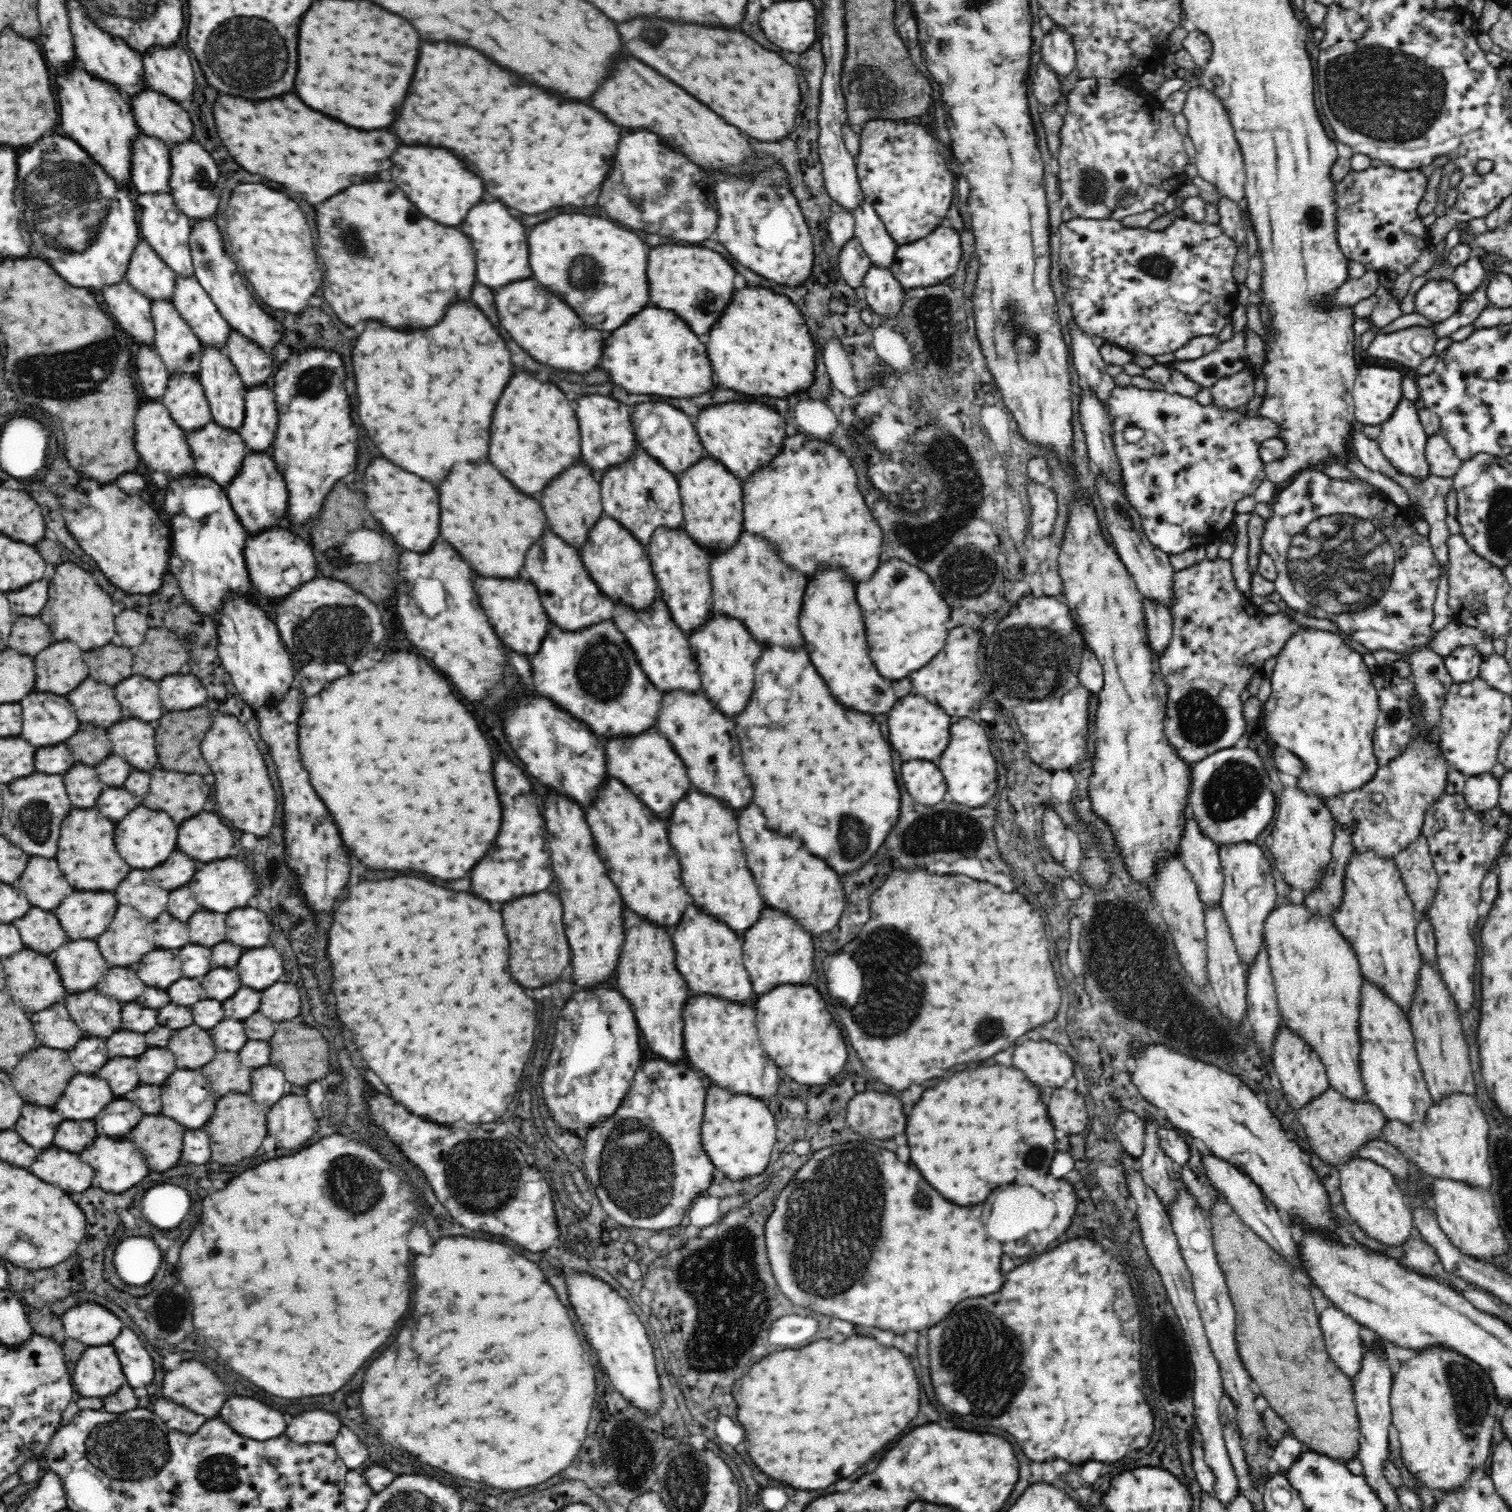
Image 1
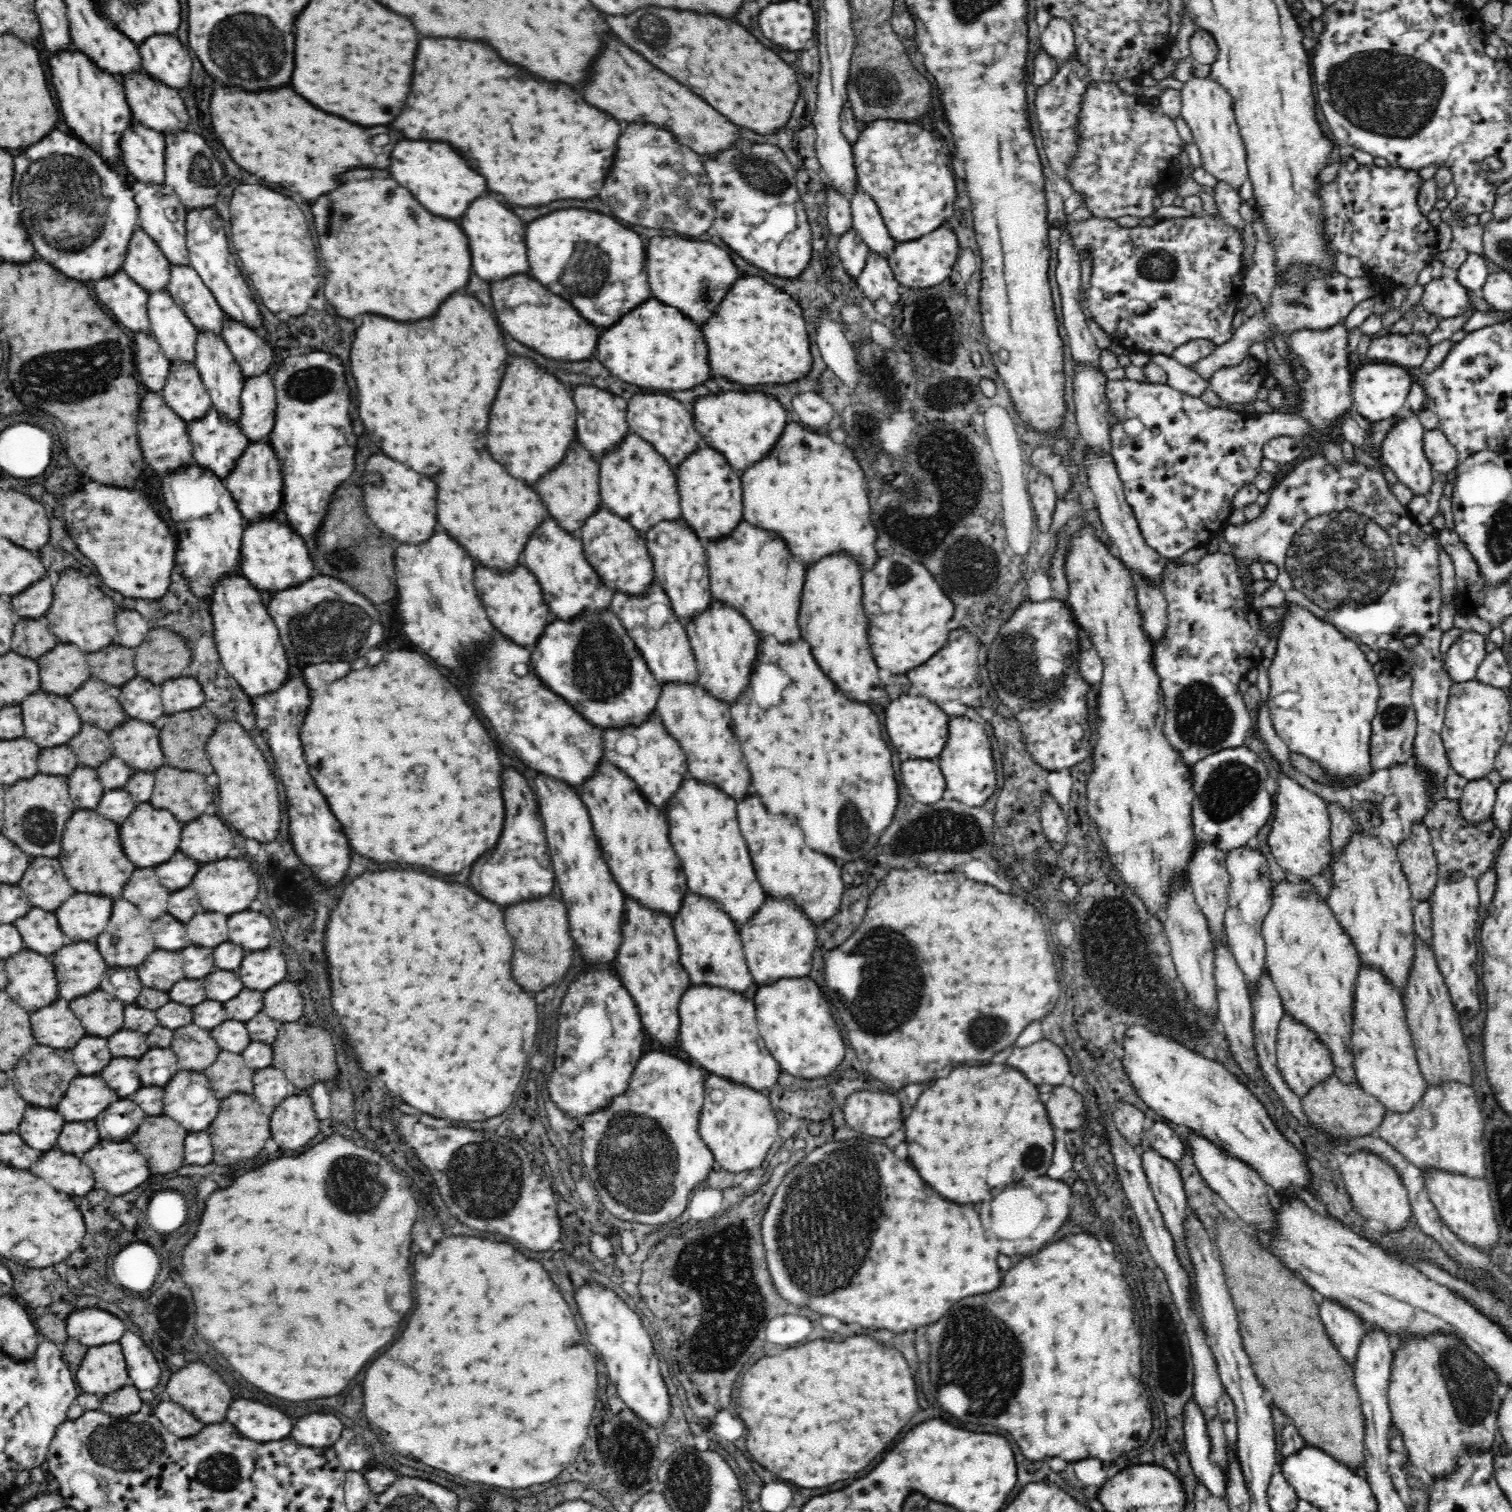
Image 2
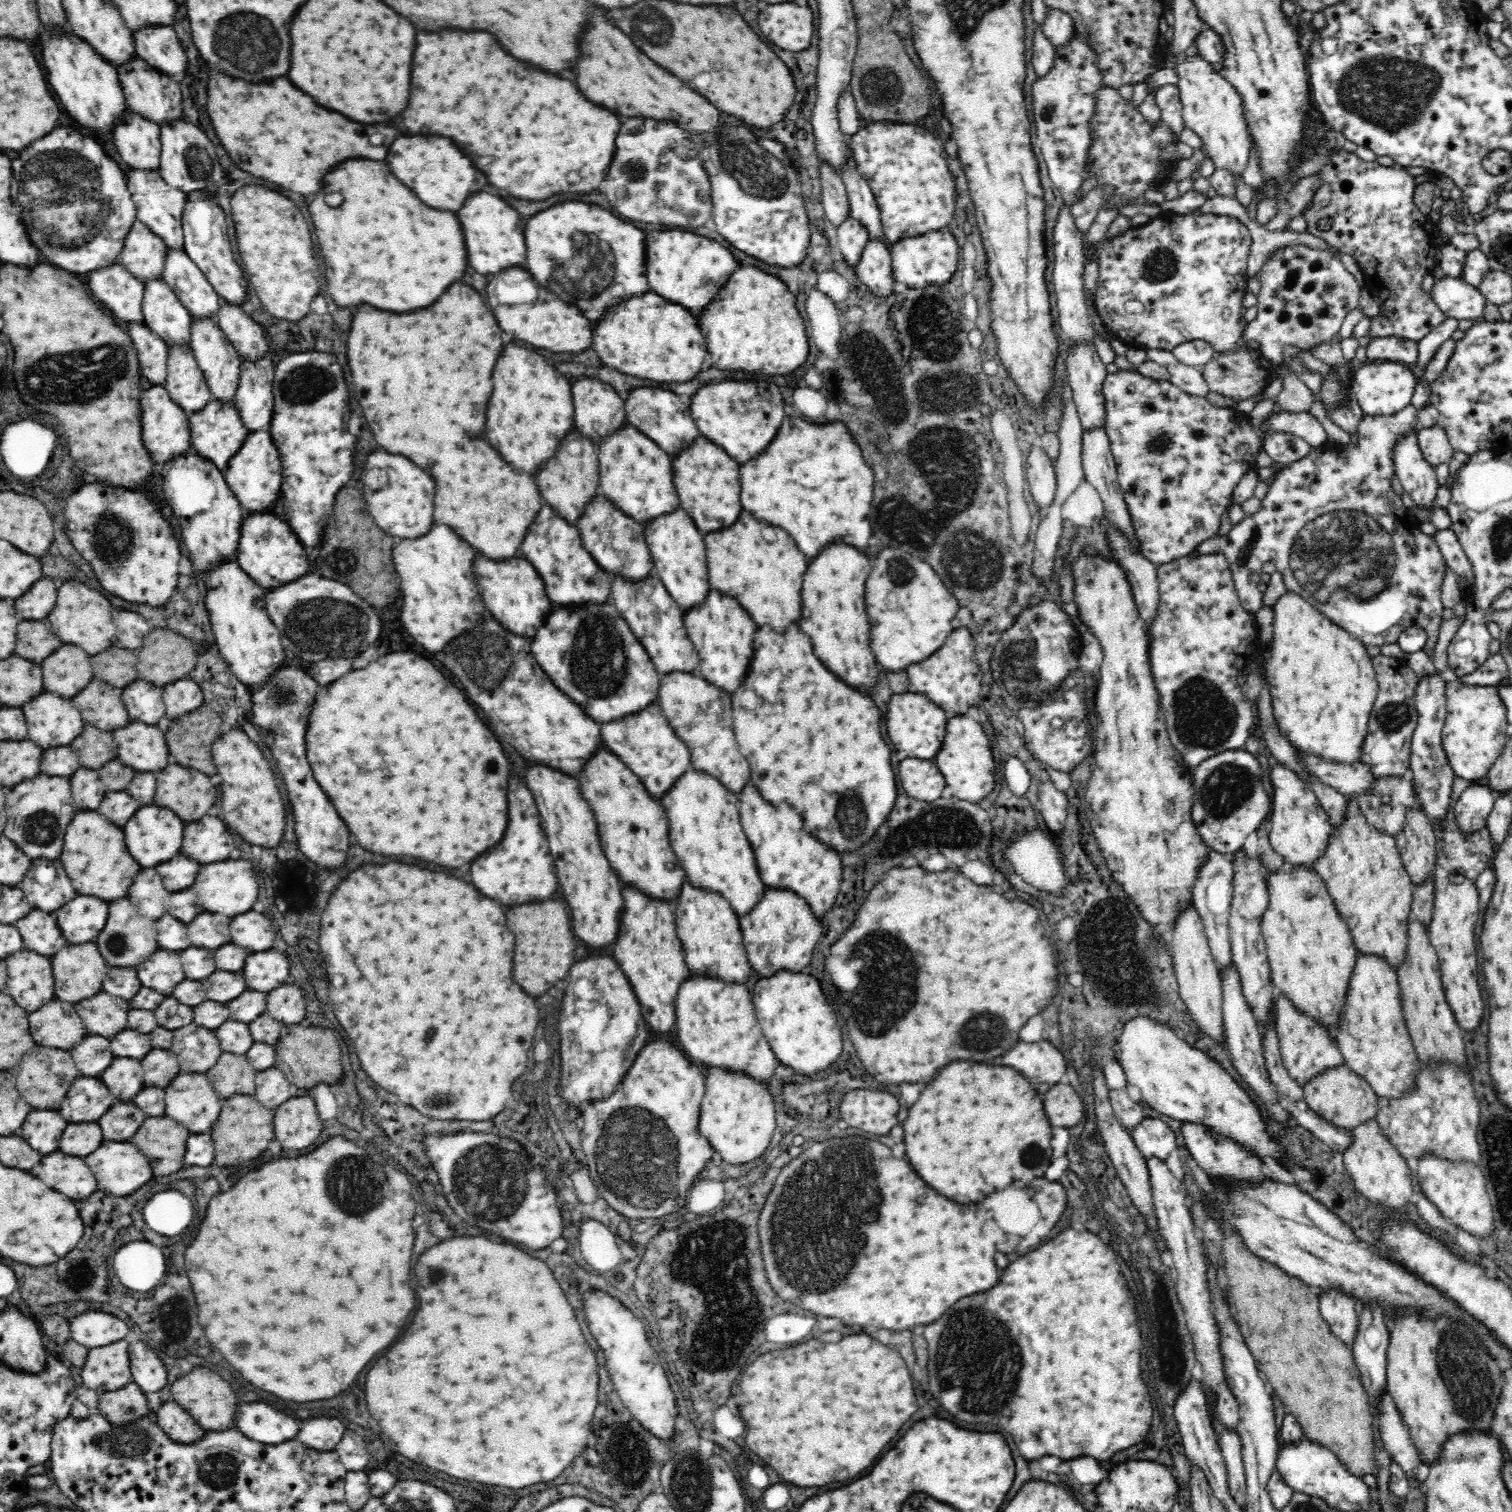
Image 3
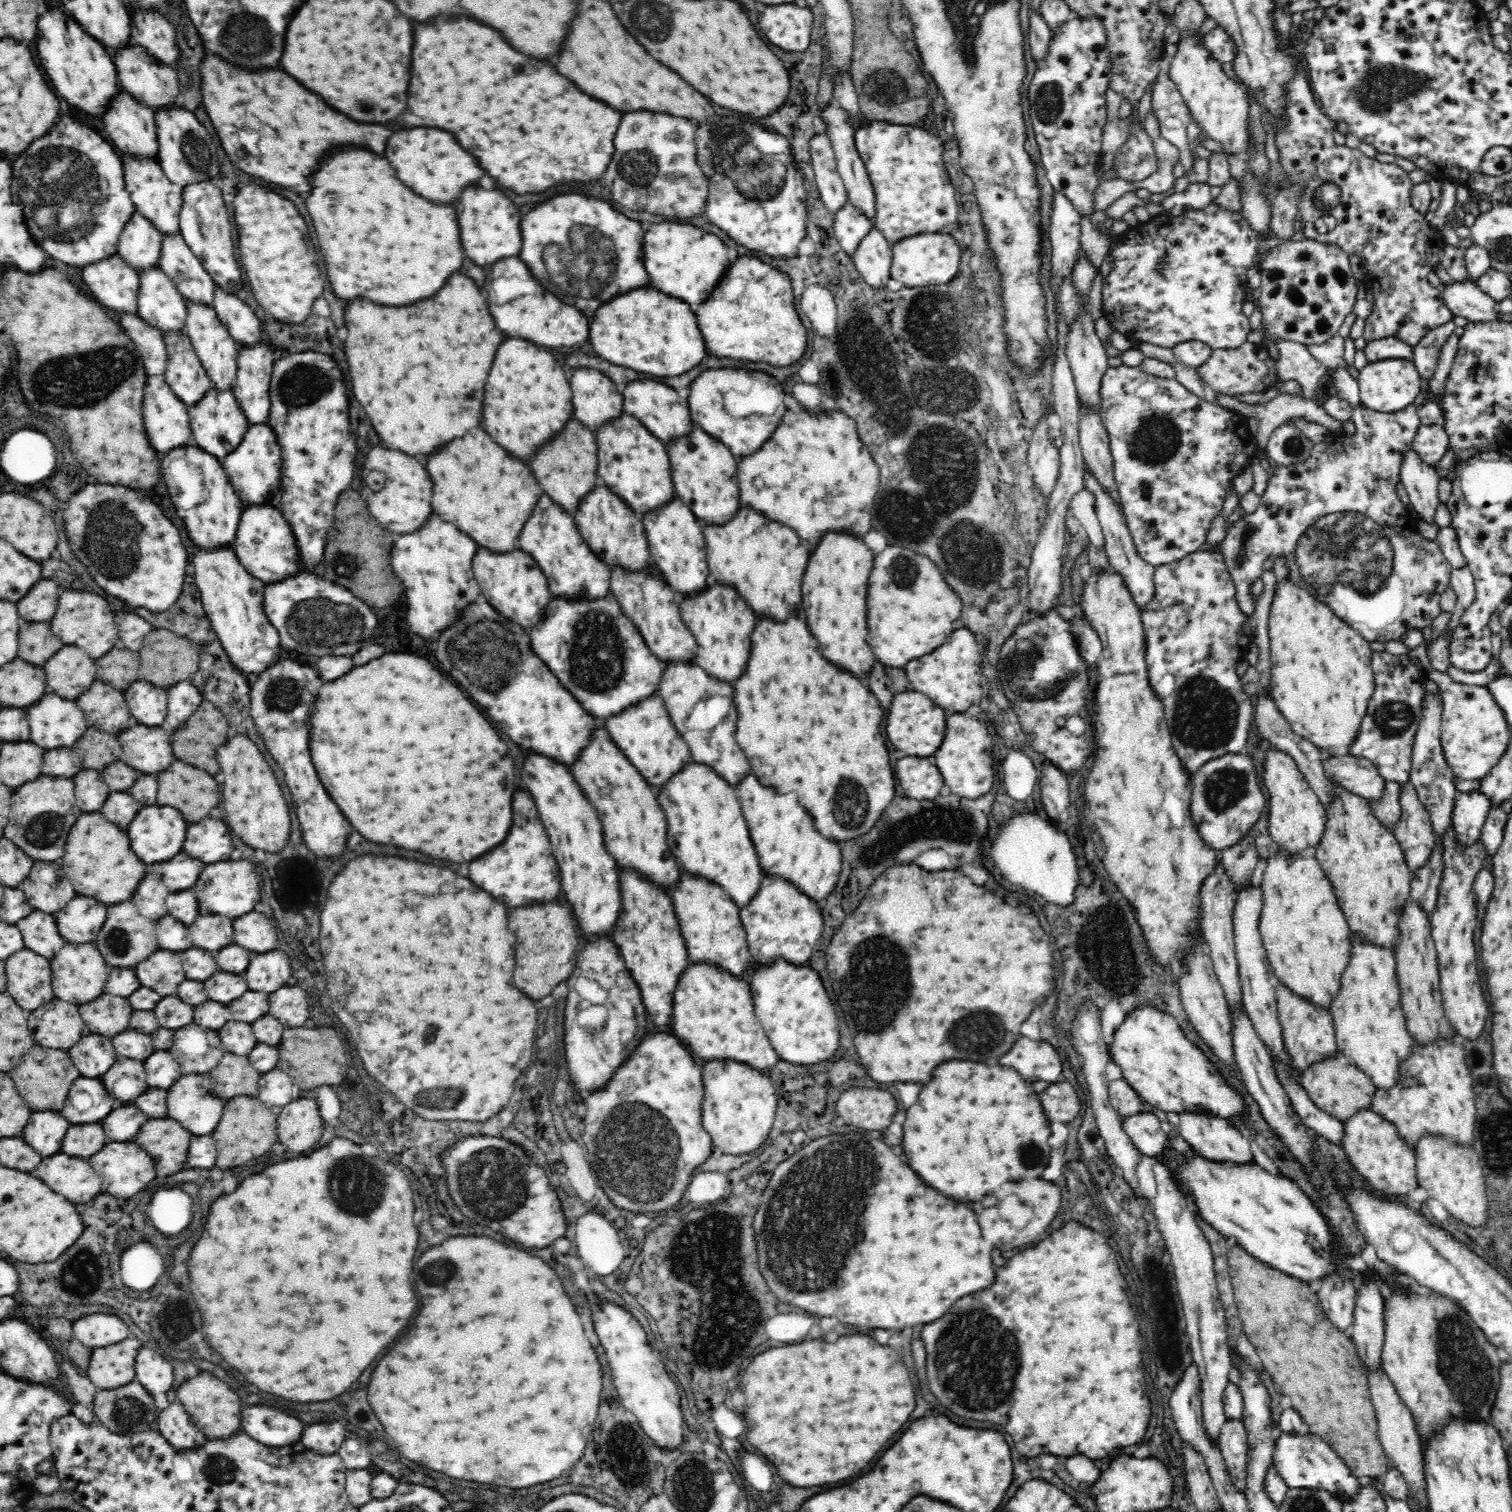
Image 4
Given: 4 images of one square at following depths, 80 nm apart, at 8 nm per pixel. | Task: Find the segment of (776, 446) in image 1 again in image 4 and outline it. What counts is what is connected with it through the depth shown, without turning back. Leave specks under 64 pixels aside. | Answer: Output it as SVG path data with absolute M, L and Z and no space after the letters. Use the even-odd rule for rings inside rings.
M707 370L691 386L689 411L693 424L722 442L738 459L760 450L782 420L784 388L768 374L748 370Z

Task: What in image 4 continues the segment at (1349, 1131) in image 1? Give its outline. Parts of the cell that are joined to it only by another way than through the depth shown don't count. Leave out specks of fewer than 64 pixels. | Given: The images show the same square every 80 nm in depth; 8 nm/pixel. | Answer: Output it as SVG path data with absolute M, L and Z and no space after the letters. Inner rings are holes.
M1340 1050L1331 1059L1326 1059L1308 1068L1308 1072L1300 1078L1303 1089L1308 1093L1312 1103L1320 1110L1328 1113L1336 1119L1345 1123L1362 1109L1372 1109L1376 1087L1368 1075L1362 1073L1353 1066L1348 1057L1340 1053Z

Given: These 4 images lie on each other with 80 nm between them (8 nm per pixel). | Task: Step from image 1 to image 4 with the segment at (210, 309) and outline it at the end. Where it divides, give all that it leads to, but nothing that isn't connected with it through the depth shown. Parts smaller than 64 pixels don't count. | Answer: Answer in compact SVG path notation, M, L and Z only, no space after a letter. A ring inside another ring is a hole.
M183 236L163 237L159 267L174 283L186 302L214 306L216 286L200 260L190 251Z

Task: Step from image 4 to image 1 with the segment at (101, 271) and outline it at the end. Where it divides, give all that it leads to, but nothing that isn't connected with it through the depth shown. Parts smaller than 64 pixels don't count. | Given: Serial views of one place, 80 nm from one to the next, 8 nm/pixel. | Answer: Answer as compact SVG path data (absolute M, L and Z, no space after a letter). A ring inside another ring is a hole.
M127 279L112 287L104 287L102 296L108 306L108 314L118 328L124 328L137 346L154 346L155 326L150 299L137 293Z

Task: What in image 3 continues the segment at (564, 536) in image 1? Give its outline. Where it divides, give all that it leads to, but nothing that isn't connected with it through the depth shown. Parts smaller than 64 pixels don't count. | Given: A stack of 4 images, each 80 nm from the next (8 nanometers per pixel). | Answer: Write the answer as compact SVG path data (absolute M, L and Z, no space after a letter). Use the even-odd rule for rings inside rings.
M576 428L566 436L560 452L544 464L544 468L536 474L536 484L540 488L542 498L564 517L568 523L576 526L585 508L598 494L599 488L599 453L590 439L584 437Z

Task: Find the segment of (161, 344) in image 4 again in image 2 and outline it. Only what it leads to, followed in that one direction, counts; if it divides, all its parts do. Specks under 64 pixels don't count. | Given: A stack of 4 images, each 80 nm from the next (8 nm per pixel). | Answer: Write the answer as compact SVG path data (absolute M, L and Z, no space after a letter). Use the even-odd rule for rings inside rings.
M136 333L136 368L147 392L162 392L168 379L170 361L160 351L153 336Z

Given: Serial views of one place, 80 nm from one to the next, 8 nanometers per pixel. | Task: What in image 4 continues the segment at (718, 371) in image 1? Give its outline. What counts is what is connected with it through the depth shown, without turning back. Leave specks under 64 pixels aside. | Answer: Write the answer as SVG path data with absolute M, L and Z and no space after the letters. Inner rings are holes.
M750 256L738 258L716 286L714 294L694 308L698 327L708 348L710 355L718 358L734 358L734 360L748 360L748 362L766 362L770 366L790 366L802 358L807 348L807 330L802 324L796 306L794 293L790 284L790 277L780 272L780 269L764 263L764 261Z

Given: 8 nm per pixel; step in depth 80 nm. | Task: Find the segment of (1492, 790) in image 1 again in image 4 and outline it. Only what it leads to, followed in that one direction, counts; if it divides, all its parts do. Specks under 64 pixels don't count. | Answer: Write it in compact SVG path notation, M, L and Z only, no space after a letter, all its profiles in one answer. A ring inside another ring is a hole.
M1480 790L1458 791L1451 819L1457 841L1462 844L1472 844L1481 838L1482 828L1492 808L1492 801Z

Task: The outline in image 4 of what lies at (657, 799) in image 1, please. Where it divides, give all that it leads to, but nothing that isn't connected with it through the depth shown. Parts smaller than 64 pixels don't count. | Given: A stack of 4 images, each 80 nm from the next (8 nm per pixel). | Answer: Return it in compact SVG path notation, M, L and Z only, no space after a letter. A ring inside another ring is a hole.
M657 692L649 696L642 704L608 717L606 722L602 721L602 724L610 732L610 739L616 743L616 747L620 748L626 759L652 786L666 784L676 772L680 772L680 768L684 768L684 764L690 762L691 749L674 730L666 712L666 705Z

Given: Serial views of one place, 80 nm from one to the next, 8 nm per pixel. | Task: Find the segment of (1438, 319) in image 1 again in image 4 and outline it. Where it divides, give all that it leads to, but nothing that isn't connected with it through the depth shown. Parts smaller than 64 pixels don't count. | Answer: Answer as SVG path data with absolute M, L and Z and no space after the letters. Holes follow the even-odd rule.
M1452 280L1450 284L1442 283L1439 288L1442 303L1450 309L1455 319L1467 318L1467 321L1472 322L1498 321L1499 303L1472 280Z

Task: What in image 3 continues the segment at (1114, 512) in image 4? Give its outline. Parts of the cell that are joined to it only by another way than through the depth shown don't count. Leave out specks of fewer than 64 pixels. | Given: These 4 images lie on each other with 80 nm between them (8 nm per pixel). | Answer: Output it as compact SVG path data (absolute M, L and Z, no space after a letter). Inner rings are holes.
M1120 531L1109 532L1109 545L1112 549L1112 558L1127 574L1140 616L1150 628L1159 611L1158 565L1150 562L1138 551L1132 551L1128 545L1128 538Z

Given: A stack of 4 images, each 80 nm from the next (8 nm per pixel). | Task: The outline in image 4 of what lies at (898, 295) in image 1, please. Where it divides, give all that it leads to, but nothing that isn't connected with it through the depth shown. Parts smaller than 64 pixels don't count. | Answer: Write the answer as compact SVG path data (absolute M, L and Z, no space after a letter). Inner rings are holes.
M873 228L858 245L853 261L864 282L876 289L886 288L891 276L892 243Z

